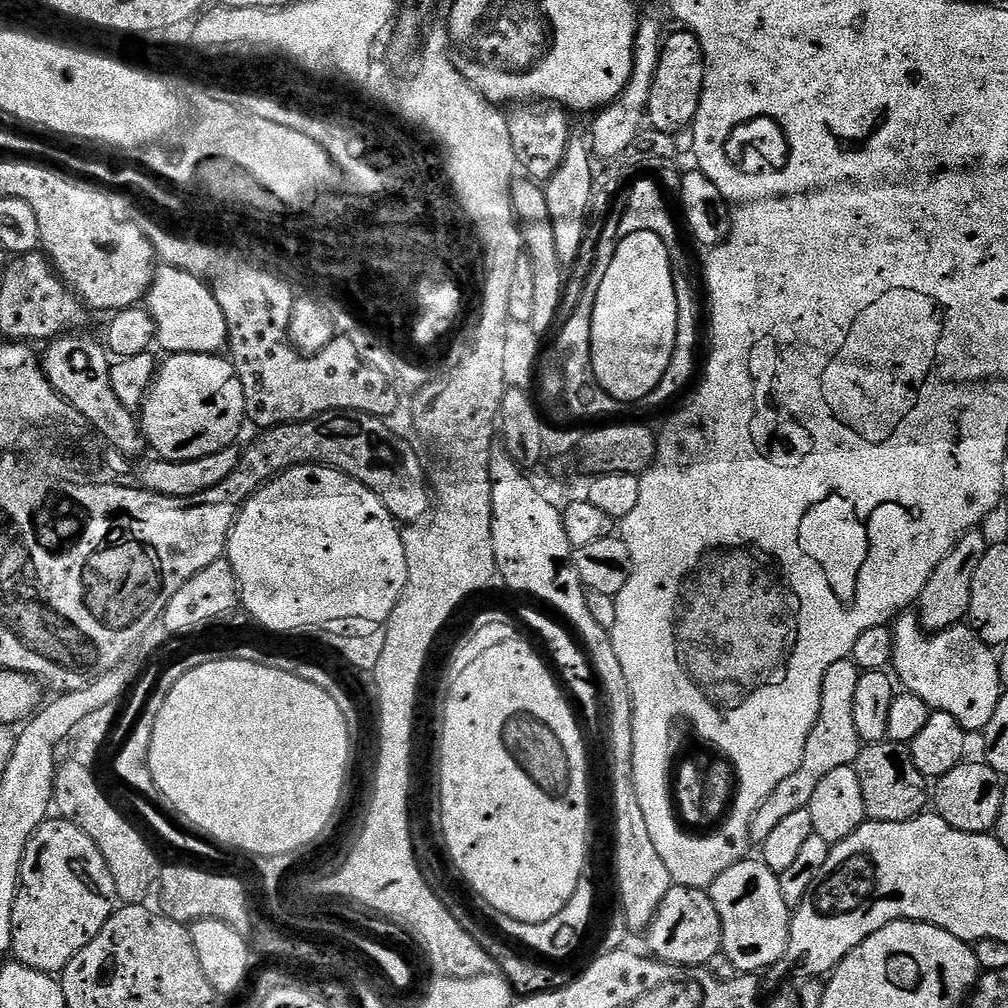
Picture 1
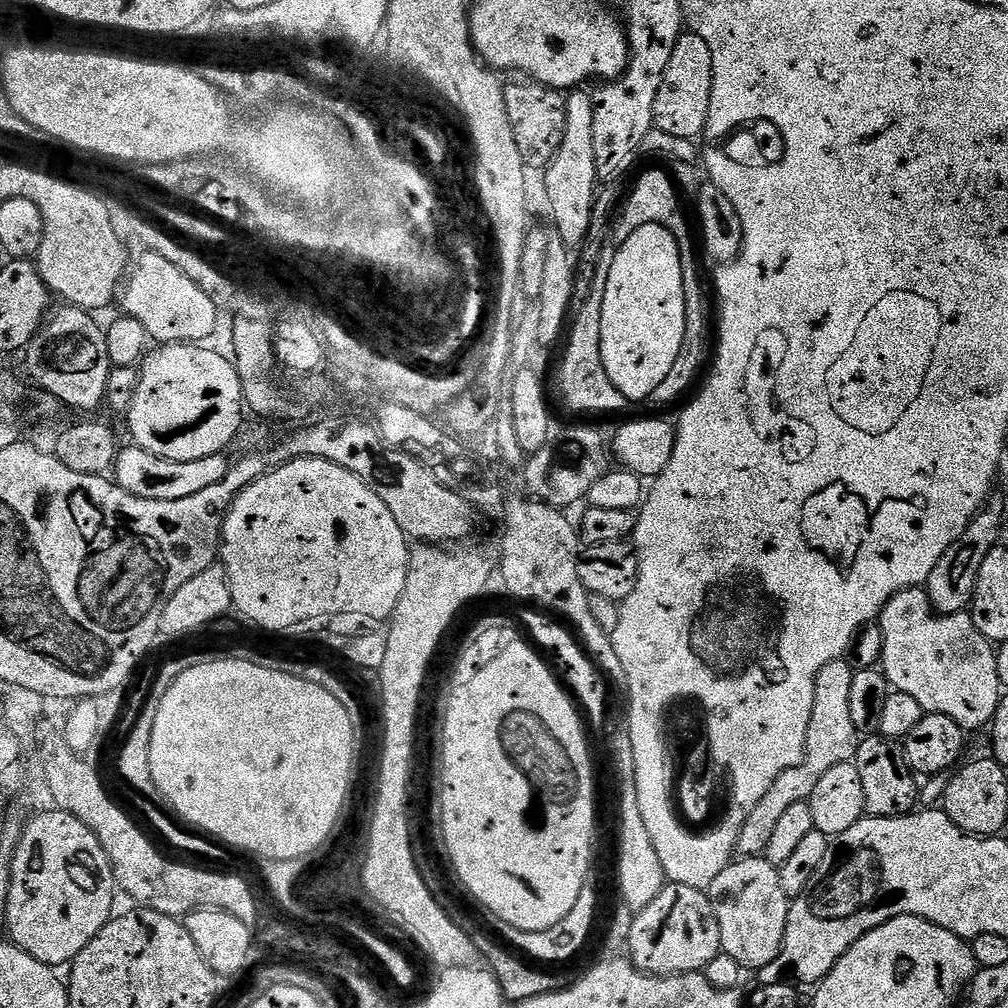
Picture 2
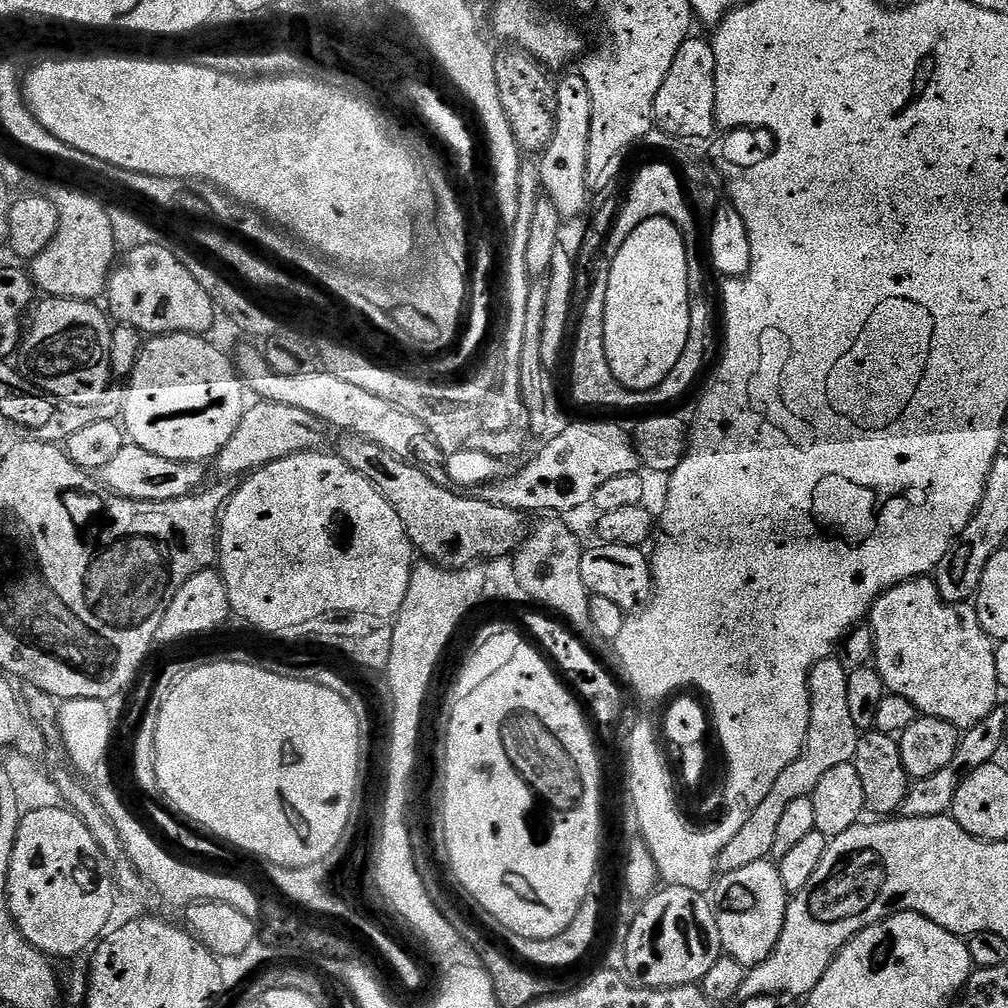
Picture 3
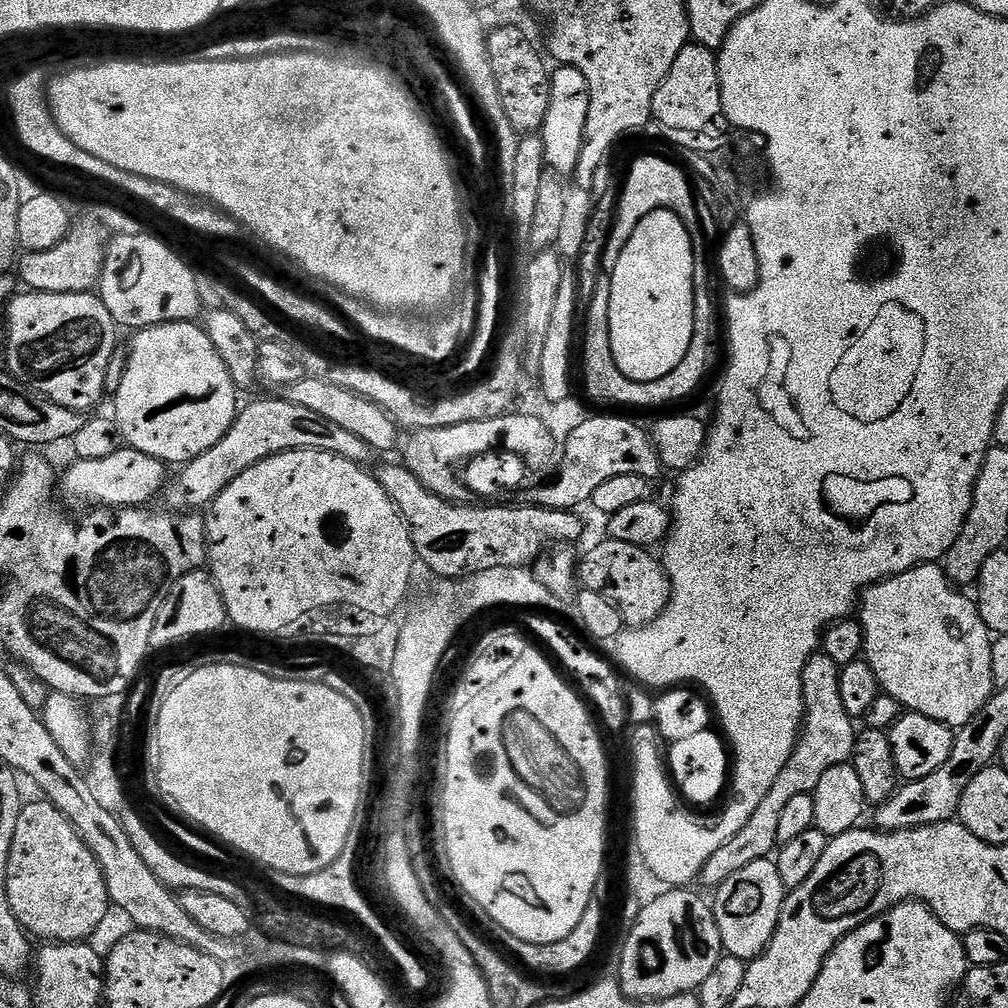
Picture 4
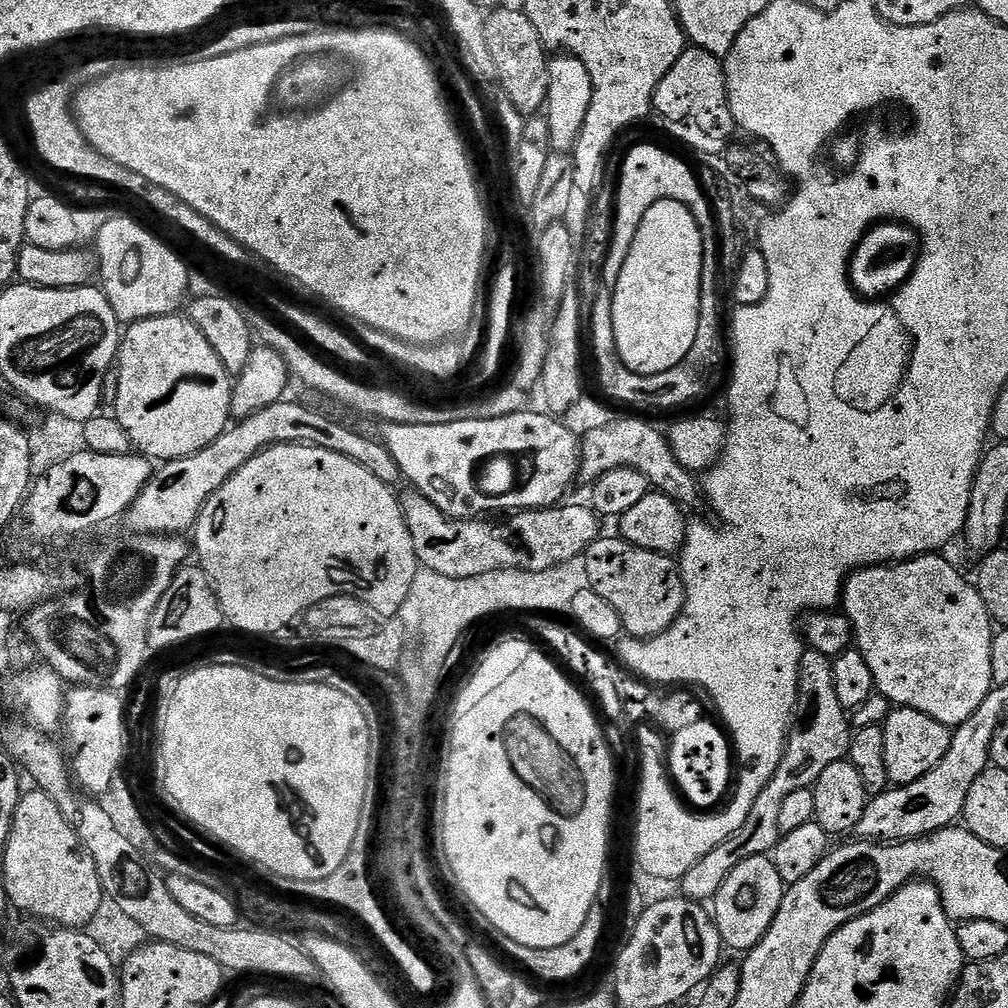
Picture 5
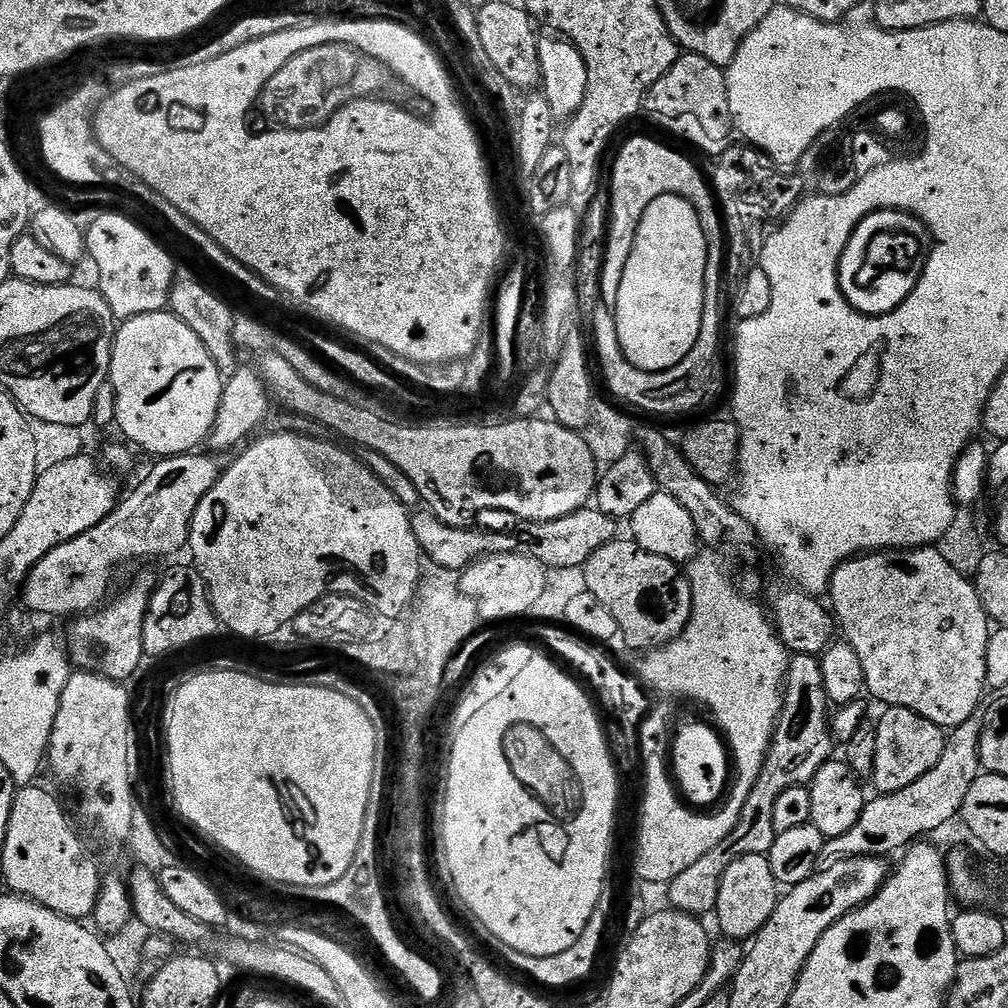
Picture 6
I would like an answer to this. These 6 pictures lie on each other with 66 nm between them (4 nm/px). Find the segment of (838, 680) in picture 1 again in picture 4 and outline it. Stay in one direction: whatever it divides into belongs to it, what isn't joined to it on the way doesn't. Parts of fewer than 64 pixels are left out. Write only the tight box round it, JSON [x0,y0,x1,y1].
[698,650,858,890]

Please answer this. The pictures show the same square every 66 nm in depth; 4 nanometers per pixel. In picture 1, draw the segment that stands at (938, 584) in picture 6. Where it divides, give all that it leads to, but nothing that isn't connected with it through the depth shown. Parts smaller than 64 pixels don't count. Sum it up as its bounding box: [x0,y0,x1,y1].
[891,614,1002,734]

